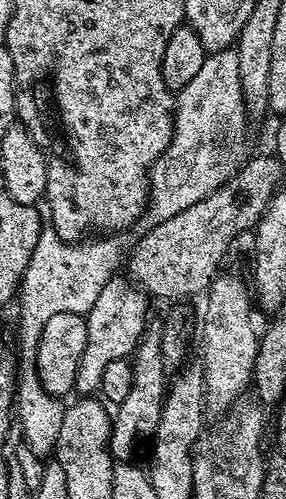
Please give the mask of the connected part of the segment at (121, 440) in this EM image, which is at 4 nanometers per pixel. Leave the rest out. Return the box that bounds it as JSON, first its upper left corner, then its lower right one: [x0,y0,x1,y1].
[108,326,170,461]

